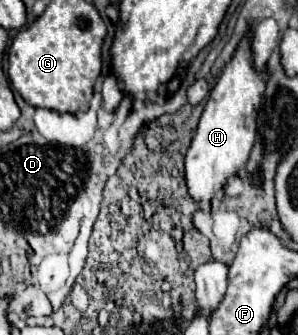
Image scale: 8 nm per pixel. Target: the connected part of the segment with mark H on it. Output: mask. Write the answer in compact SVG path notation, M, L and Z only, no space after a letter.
M249 34L239 42L231 62L223 68L213 86L205 110L201 114L193 142L185 154L185 178L189 194L199 200L211 200L215 192L239 170L243 170L257 134L257 110L261 106L269 70L257 70L253 64L253 50Z

